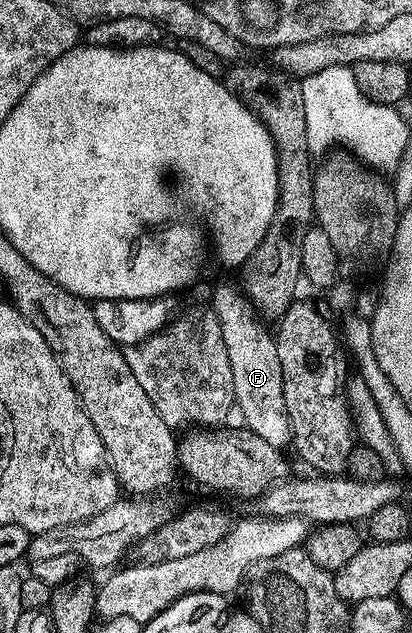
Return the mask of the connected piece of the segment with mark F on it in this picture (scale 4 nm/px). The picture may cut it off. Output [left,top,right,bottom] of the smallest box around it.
[210,285,292,450]

